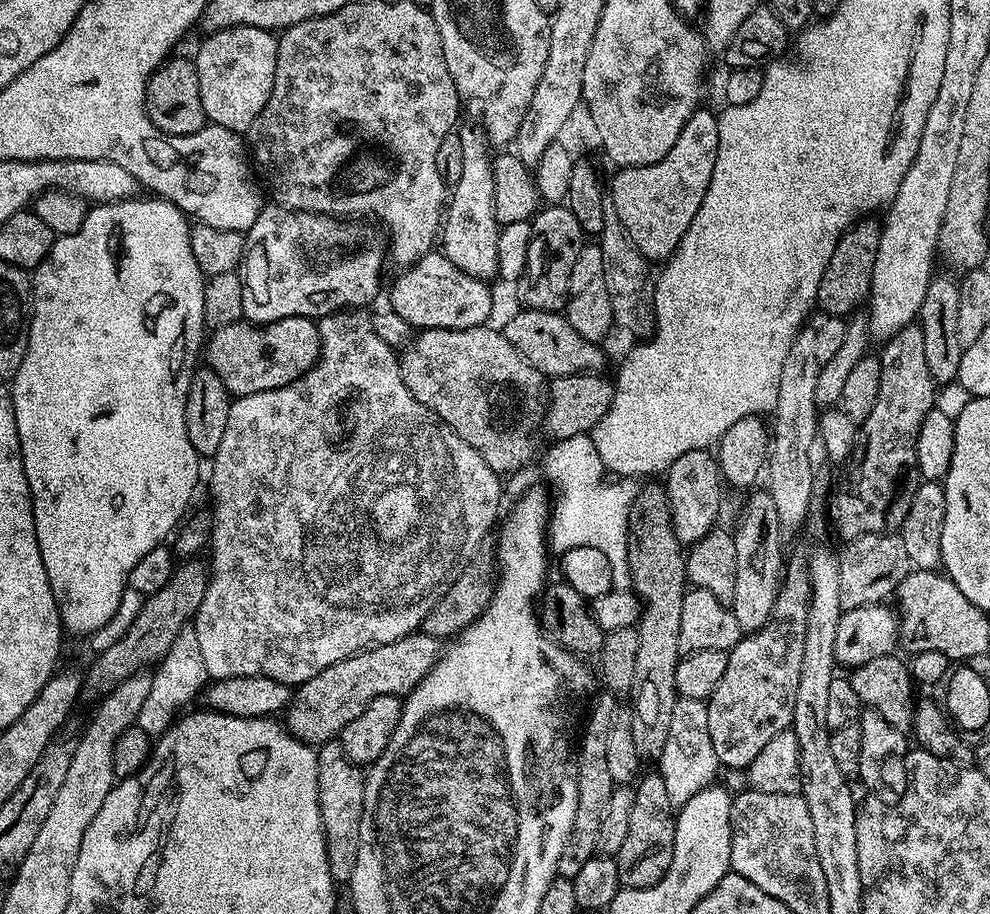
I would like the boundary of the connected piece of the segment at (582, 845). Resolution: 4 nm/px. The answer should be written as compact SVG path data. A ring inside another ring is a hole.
M603 694L596 700L592 713L588 716L588 725L584 728L584 741L578 744L578 810L574 814L574 826L572 835L568 837L568 845L564 847L564 853L558 858L556 876L565 876L572 881L586 866L591 856L597 855L596 843L598 842L598 830L602 830L602 818L606 814L606 806L610 806L610 794L614 787L610 778L610 770L606 763L606 741L610 735L612 719L618 707L615 695Z

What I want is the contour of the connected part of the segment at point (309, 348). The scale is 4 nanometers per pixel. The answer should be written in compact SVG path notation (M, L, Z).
M291 316L269 324L241 322L222 326L206 340L207 367L222 378L222 386L226 386L228 395L233 398L290 386L290 382L302 378L302 374L316 365L319 356L320 335L316 320L311 316Z

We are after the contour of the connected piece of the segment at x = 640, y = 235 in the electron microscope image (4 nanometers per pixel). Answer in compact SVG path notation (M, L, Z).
M700 106L662 162L622 168L615 173L612 190L610 186L614 210L618 210L618 218L622 218L622 226L626 226L626 234L630 234L634 246L649 262L667 261L686 230L690 230L690 222L694 222L694 214L698 214L698 206L706 198L710 174L714 174L714 158L718 158L718 116Z

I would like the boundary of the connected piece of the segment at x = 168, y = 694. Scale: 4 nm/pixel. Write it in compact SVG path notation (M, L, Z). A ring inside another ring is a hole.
M185 626L174 638L173 645L170 646L164 660L159 662L158 667L152 672L150 695L146 697L142 710L138 710L135 725L150 738L163 736L165 730L181 715L182 710L189 707L187 704L195 696L197 699L201 695L208 679L206 662L202 662L202 650L198 650L196 629L192 626Z

